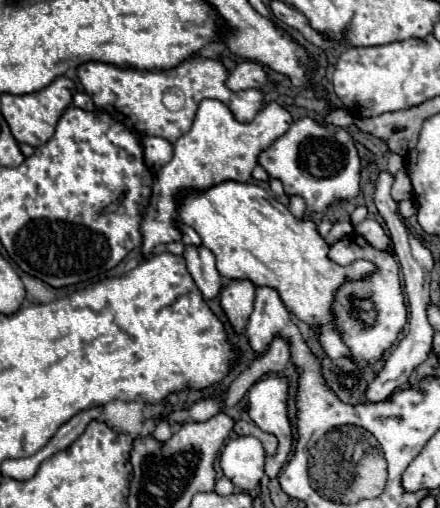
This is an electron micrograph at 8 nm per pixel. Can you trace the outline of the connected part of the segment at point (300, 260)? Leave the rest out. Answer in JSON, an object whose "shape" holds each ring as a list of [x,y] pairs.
{"shape":[[[223,182],[223,184],[217,184],[217,186],[213,186],[213,188],[209,188],[209,190],[205,190],[203,194],[201,192],[191,192],[191,194],[187,194],[183,200],[179,200],[179,218],[181,218],[181,222],[183,224],[187,224],[187,226],[191,226],[199,236],[201,236],[201,240],[203,240],[203,246],[205,248],[209,248],[213,254],[215,254],[215,258],[217,258],[217,270],[219,270],[219,274],[223,276],[223,278],[227,278],[227,280],[251,280],[255,286],[259,286],[259,284],[267,284],[269,288],[275,288],[277,292],[279,292],[279,298],[283,300],[283,304],[287,306],[287,310],[295,316],[295,320],[301,320],[301,322],[305,322],[309,328],[317,328],[317,342],[321,344],[321,348],[323,348],[323,352],[325,352],[325,356],[327,358],[331,358],[331,360],[339,360],[339,358],[349,358],[349,360],[353,360],[353,356],[351,356],[351,350],[347,348],[347,344],[343,342],[343,336],[341,336],[341,332],[339,332],[339,328],[335,326],[335,316],[333,316],[333,298],[335,298],[335,294],[337,294],[337,290],[345,284],[345,282],[349,282],[349,280],[363,280],[363,278],[367,278],[371,272],[375,272],[375,264],[371,264],[369,260],[357,260],[355,264],[349,264],[349,266],[339,266],[339,264],[335,264],[333,260],[329,260],[329,256],[327,256],[327,252],[329,252],[329,244],[319,236],[319,232],[317,232],[317,224],[315,222],[311,222],[311,220],[305,220],[305,218],[295,218],[289,210],[287,210],[287,206],[283,206],[281,202],[277,202],[267,190],[263,190],[263,188],[259,188],[259,186],[255,186],[255,184],[241,184],[241,182]]]}

